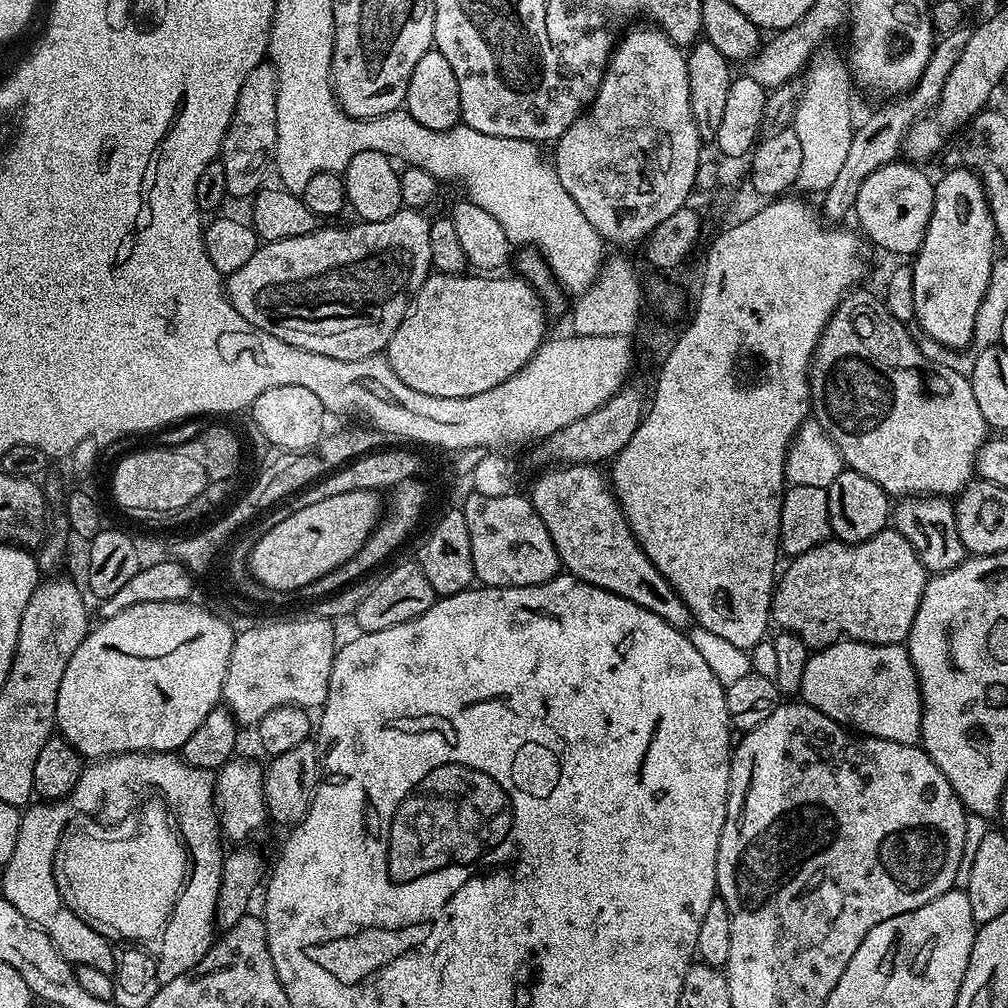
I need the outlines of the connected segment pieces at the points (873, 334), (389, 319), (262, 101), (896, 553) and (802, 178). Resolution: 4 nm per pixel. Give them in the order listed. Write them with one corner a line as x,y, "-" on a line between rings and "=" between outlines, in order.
853,290
832,312
832,319
824,327
824,333
816,344
812,355
812,365
808,368
808,389
812,395
811,415
826,430
826,434
838,446
845,465
851,471
870,478
870,482
878,482
882,490
892,498
907,497
955,497
968,484
971,484
976,471
976,455
984,441
989,439
990,429
986,418
982,418
982,410
978,410
978,402
974,398
971,379
965,373
948,368
944,363
927,360
917,345
917,341
907,332
905,325
895,320
879,295
871,296
868,292
=
401,207
385,220
355,222
349,228
324,228
298,238
261,243
239,270
226,278
226,295
246,322
274,334
290,346
326,354
326,358
357,360
383,353
394,330
408,313
416,291
433,271
430,262
430,223
423,211
=
265,62
259,64
242,82
242,90
238,94
236,103
236,113
232,119
232,124
224,136
224,147
222,149
222,163
226,170
226,186
229,197
248,196
255,197
261,188
265,187
264,171
269,171
270,157
276,150
276,95
278,86
276,85
276,68
272,63
=
892,526
857,544
829,538
789,564
774,585
770,620
777,629
792,632
812,650
839,640
904,644
930,579
910,542
=
825,50
817,51
805,69
804,84
800,86
799,102
790,127
801,143
801,169
795,178
794,190
811,196
822,194
838,178
850,150
850,138
854,131
852,120
852,88
854,82
845,61

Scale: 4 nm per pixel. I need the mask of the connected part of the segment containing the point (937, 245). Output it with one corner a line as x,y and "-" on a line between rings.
955,167
940,181
935,181
936,193
930,222
910,267
914,286
914,320
915,323
920,323
920,332
947,350
964,350
973,343
975,318
978,317
978,308
986,295
987,286
990,285
992,263
997,255
995,252
998,252
998,237
996,223
993,222
992,212
988,209
984,183
973,169

